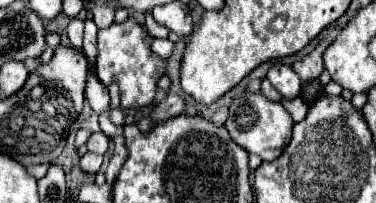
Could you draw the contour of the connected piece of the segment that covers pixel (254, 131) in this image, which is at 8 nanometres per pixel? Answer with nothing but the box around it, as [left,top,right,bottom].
[225,93,293,161]

